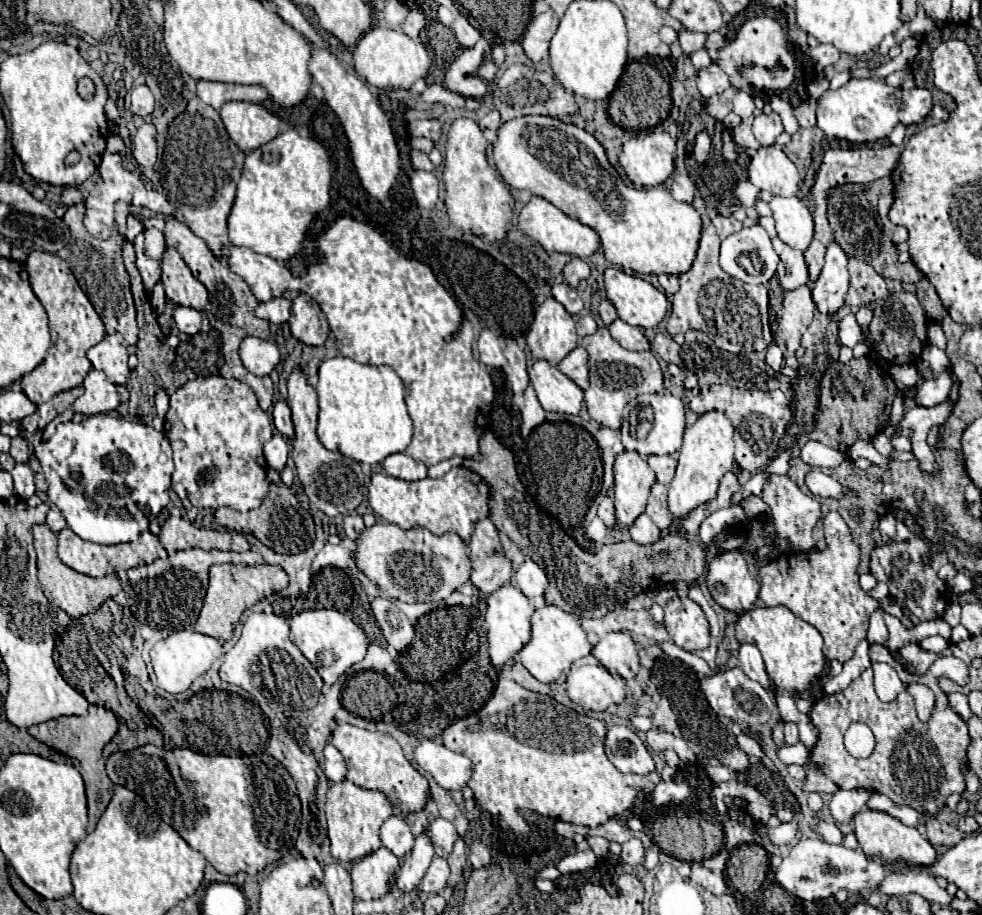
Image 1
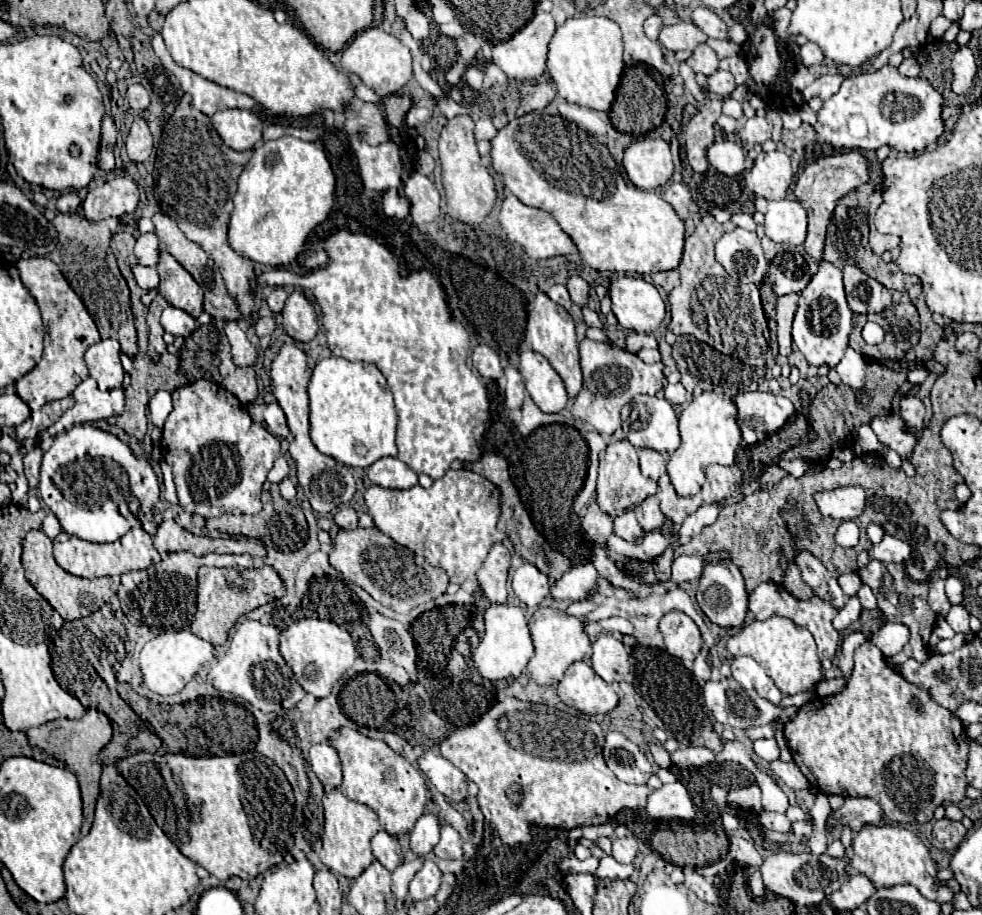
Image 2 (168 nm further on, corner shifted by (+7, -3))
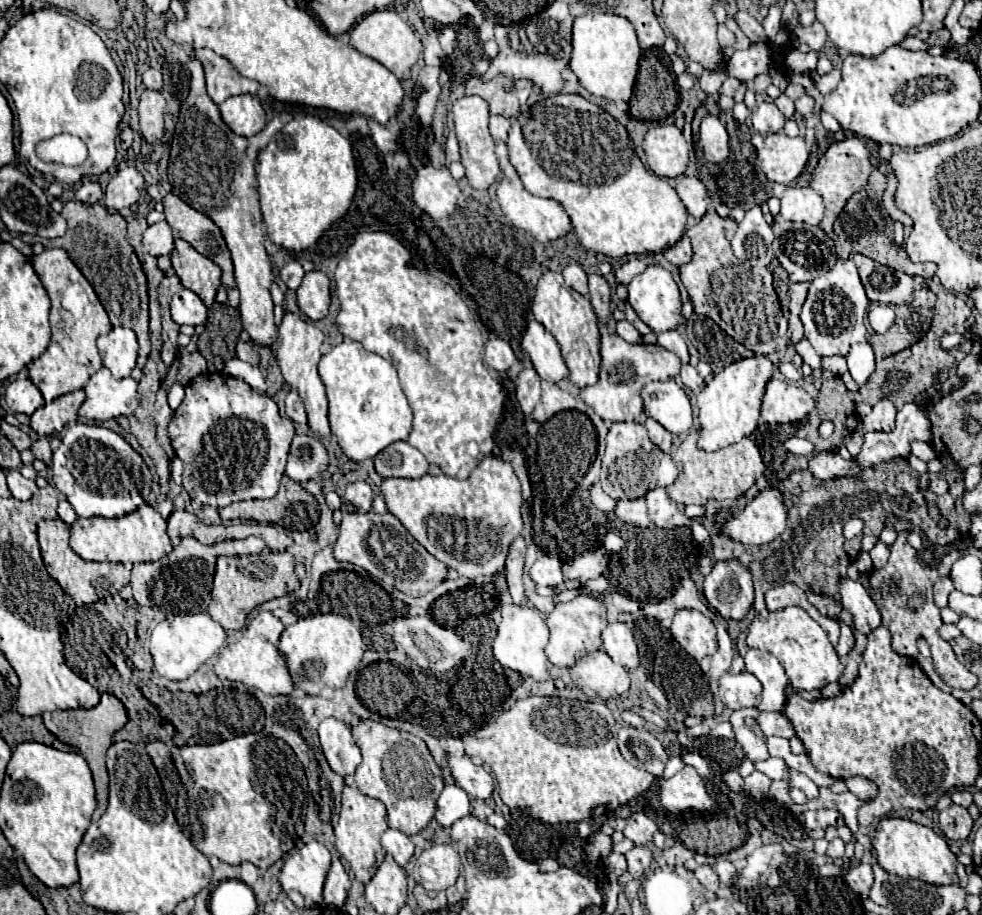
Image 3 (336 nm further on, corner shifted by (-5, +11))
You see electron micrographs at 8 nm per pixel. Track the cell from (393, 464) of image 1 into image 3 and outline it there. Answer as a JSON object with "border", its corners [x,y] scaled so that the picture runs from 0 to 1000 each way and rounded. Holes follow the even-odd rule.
{"border":[[[400,483],[382,498],[382,514],[390,522],[429,522],[435,518],[437,505],[414,483]]]}

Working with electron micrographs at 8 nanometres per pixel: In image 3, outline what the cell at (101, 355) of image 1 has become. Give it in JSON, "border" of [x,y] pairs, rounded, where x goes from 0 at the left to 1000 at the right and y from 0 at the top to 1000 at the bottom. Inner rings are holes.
{"border":[[[117,356],[111,365],[99,369],[99,380],[105,391],[105,400],[121,415],[133,409],[140,393],[140,369],[133,358]]]}

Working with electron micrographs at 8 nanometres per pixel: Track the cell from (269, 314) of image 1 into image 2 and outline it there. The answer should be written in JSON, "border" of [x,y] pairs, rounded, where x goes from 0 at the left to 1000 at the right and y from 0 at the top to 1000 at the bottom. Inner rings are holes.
{"border":[[[288,315],[276,317],[276,321],[272,323],[274,337],[276,337],[278,341],[286,341],[286,339],[288,339],[288,332],[290,332],[290,328],[292,328],[292,323],[294,323],[294,321],[292,321]]]}

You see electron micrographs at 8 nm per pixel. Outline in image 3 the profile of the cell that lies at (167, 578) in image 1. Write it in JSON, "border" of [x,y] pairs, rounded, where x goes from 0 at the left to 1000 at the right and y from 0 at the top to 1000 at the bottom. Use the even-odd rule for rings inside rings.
{"border":[[[186,588],[182,597],[176,599],[166,612],[137,616],[133,623],[133,643],[140,660],[160,662],[166,669],[176,671],[199,671],[209,669],[215,658],[215,638],[219,625],[221,608],[243,608],[243,605],[264,605],[270,599],[268,588],[249,588],[249,590],[229,590],[217,597],[209,597],[199,588]]]}

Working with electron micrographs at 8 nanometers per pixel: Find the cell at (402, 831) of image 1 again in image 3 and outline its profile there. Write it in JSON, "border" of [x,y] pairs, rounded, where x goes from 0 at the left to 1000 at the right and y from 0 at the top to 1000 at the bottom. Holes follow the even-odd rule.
{"border":[[[398,905],[392,907],[388,911],[388,922],[394,929],[394,933],[398,933],[402,938],[402,942],[406,946],[412,946],[421,936],[421,920],[408,907],[398,907]]]}

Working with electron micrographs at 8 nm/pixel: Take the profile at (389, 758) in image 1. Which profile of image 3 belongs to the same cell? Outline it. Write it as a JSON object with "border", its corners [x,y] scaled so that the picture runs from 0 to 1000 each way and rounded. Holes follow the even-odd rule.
{"border":[[[378,785],[362,791],[357,800],[370,824],[370,833],[362,844],[364,861],[394,881],[396,905],[408,907],[414,914],[431,907],[439,898],[443,874],[451,863],[449,839],[441,833],[433,811],[416,800],[396,796]]]}

